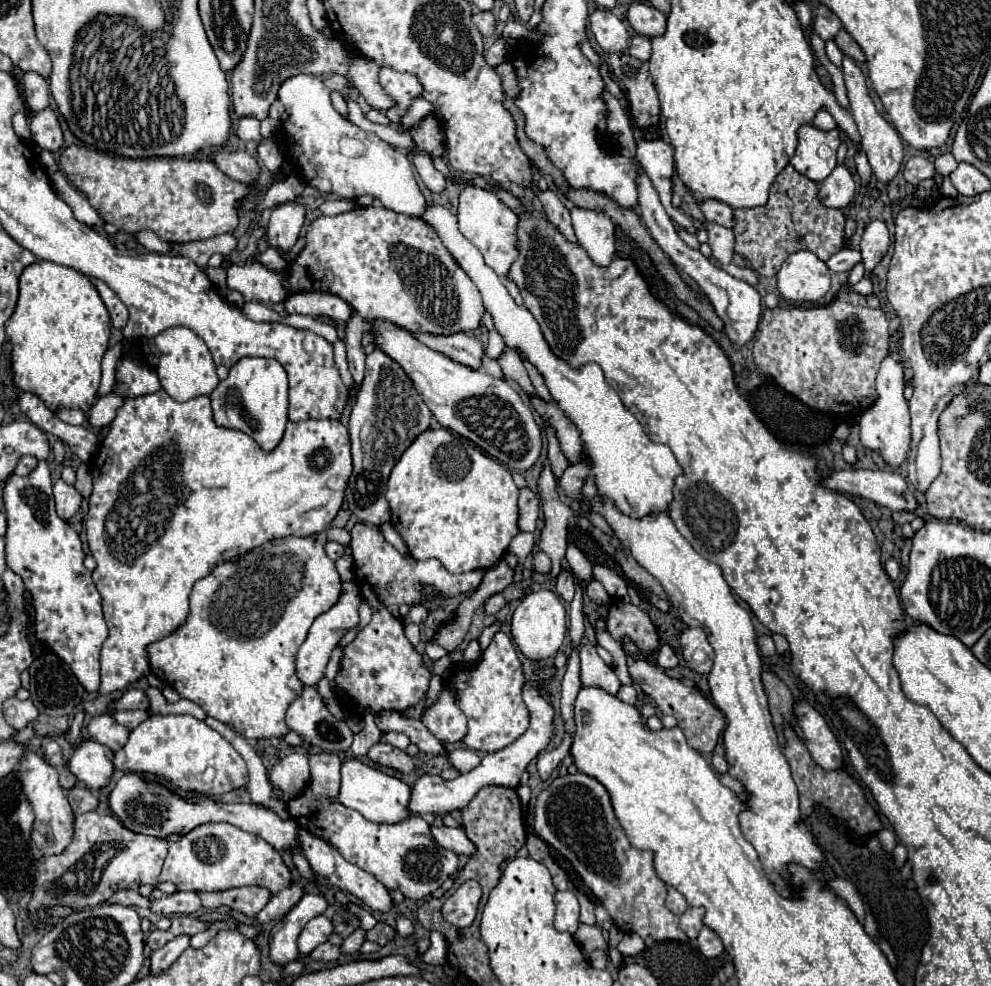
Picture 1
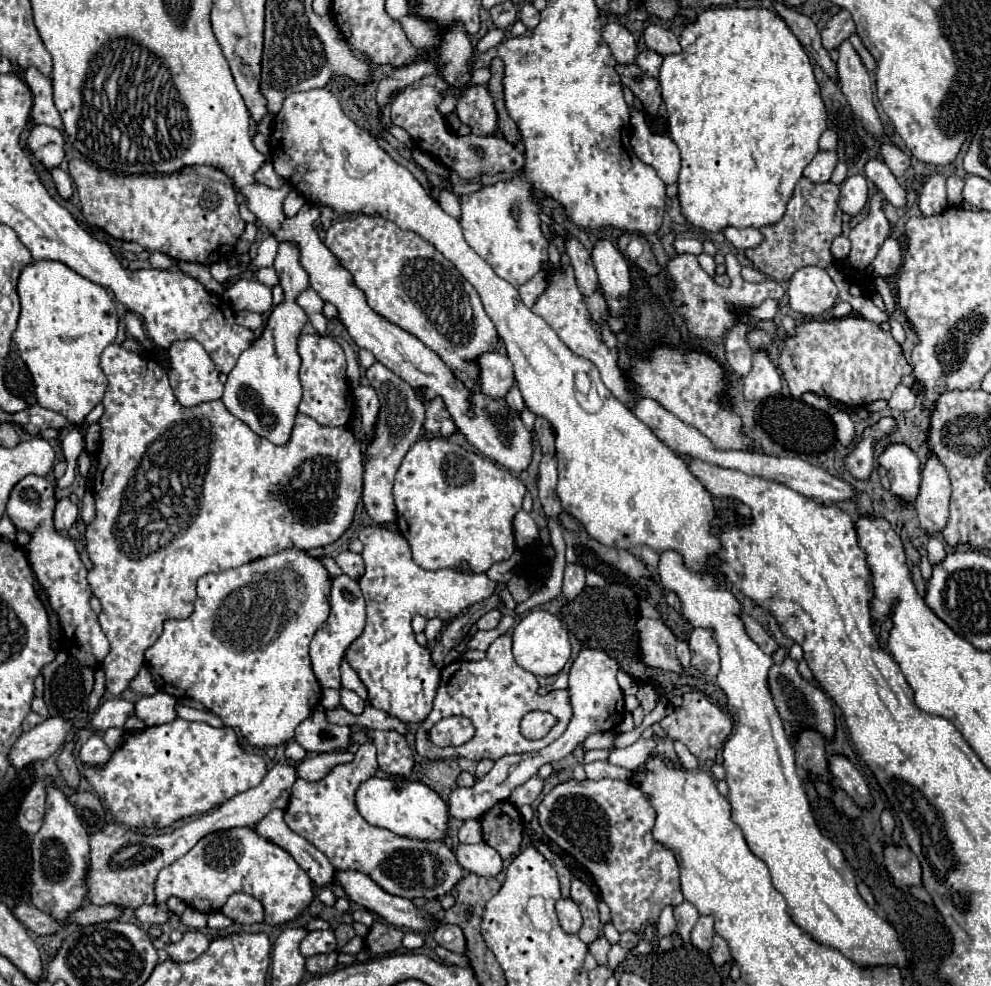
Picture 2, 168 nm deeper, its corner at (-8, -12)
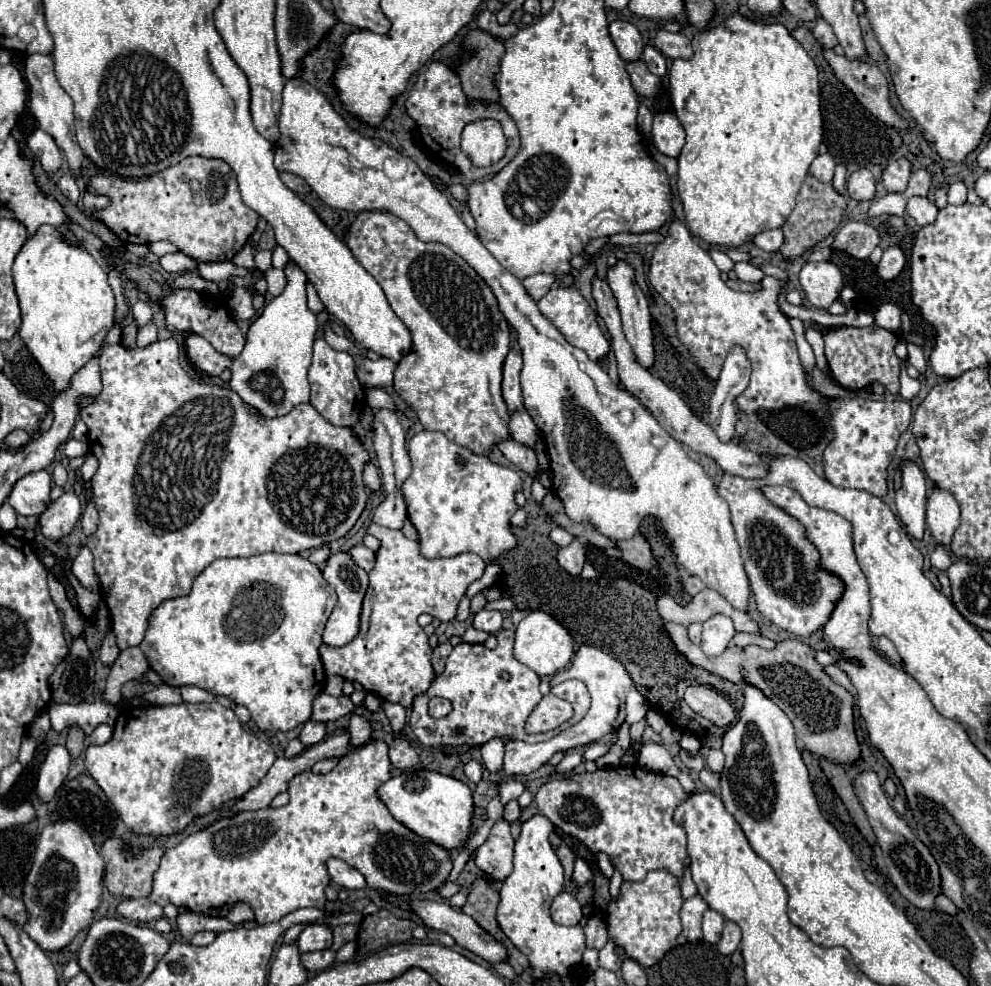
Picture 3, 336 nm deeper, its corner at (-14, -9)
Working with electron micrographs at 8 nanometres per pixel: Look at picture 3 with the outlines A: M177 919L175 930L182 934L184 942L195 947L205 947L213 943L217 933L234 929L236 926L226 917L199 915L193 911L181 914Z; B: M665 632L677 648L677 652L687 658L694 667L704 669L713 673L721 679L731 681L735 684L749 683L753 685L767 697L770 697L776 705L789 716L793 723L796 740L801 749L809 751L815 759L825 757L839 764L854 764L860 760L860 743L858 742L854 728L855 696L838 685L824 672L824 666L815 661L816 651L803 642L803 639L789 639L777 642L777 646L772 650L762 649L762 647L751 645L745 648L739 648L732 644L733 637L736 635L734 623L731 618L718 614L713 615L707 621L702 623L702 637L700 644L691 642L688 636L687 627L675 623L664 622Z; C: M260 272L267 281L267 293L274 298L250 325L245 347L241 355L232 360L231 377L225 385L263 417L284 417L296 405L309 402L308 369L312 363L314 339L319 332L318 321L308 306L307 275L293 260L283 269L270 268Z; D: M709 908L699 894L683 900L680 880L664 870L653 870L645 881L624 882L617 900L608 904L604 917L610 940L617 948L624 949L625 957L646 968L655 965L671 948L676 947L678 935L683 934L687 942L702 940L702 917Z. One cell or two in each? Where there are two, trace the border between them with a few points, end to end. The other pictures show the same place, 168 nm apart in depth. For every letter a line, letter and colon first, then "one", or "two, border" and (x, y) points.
A: two, border (216, 933), (213, 930), (199, 930), (188, 942)
B: two, border (700, 644), (699, 647), (708, 656), (720, 654), (731, 644)
C: two, border (283, 269), (284, 285), (281, 292), (274, 297)
D: two, border (683, 900), (679, 910), (682, 933)

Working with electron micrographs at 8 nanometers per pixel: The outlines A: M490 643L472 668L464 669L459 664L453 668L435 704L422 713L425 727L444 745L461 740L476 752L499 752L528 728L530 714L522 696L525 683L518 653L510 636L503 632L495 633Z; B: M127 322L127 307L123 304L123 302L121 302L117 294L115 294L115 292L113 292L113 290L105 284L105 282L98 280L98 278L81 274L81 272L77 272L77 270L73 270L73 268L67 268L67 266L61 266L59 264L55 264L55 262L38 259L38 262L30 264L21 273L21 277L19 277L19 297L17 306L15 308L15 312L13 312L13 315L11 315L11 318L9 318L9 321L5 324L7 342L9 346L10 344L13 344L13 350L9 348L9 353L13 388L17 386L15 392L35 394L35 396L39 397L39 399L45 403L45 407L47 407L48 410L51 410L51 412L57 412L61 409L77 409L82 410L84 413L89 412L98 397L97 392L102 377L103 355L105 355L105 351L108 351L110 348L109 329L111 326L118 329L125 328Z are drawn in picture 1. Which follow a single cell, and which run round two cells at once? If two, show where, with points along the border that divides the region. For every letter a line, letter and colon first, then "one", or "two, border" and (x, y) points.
A: two, border (445, 686), (453, 690), (457, 706), (465, 715), (467, 730), (464, 740)
B: two, border (91, 277), (90, 281), (104, 304), (112, 325)

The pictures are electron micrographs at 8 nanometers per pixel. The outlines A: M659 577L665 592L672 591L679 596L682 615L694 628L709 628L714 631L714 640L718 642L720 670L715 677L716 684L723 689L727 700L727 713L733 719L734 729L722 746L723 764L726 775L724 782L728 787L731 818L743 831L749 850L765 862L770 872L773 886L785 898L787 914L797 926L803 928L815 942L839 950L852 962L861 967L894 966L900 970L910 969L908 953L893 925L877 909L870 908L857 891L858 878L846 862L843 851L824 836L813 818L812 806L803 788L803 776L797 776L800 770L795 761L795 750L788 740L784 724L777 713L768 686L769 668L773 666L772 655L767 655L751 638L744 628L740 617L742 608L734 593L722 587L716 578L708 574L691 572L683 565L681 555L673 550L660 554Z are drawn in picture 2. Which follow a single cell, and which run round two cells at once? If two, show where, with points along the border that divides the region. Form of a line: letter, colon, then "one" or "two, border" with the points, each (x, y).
A: one

